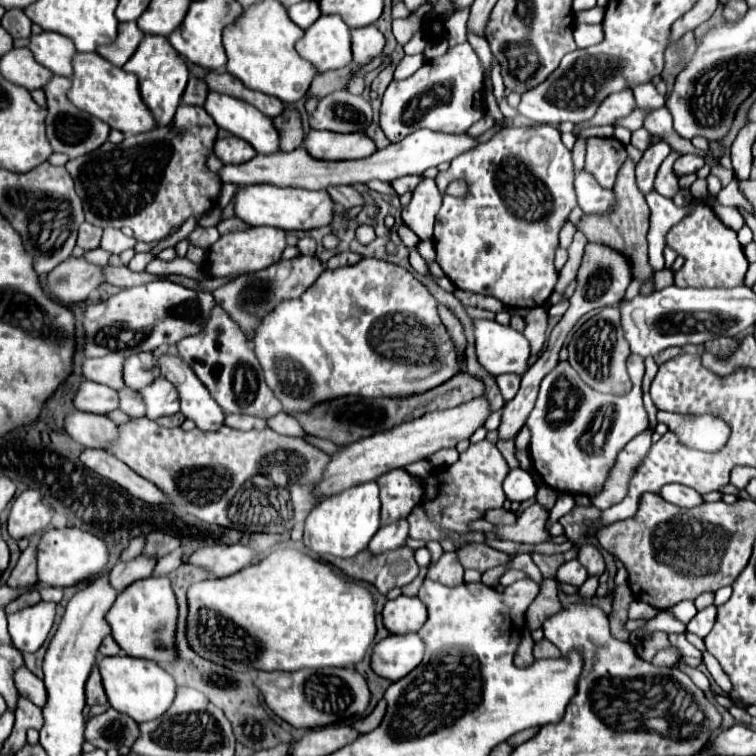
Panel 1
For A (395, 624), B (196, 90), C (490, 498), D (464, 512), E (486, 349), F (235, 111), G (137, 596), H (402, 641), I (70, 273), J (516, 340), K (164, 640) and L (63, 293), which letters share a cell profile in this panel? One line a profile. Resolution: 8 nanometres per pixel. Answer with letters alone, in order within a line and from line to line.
A
B
C D
E J
F
G K
H
I L

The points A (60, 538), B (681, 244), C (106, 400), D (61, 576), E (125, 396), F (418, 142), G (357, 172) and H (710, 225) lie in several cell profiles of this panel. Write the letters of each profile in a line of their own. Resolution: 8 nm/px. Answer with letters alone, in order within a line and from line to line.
A D
B H
C
E
F G

